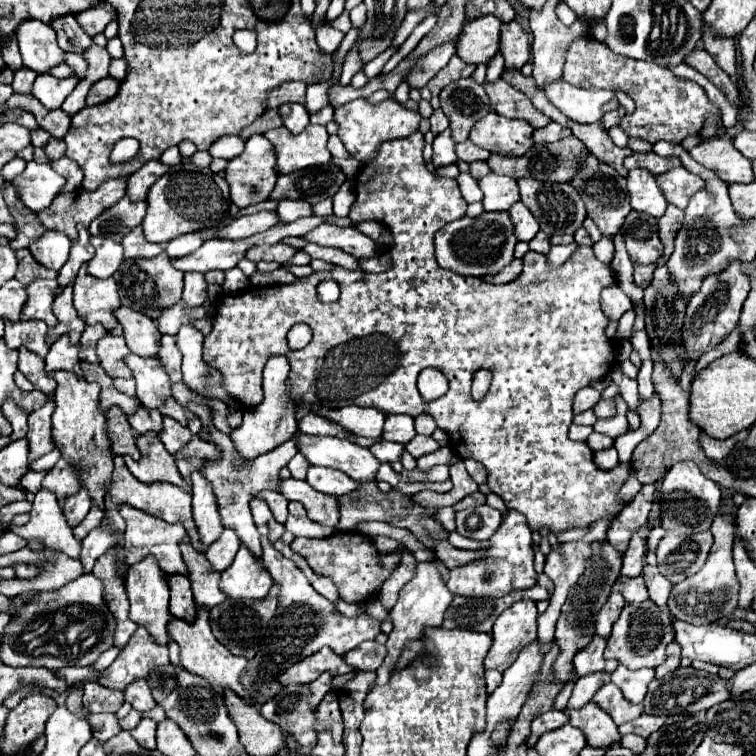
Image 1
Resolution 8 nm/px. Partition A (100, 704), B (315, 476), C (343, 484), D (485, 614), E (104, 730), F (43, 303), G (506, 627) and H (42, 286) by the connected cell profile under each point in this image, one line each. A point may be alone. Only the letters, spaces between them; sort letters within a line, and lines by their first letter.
A
B C
D
E
F H
G

